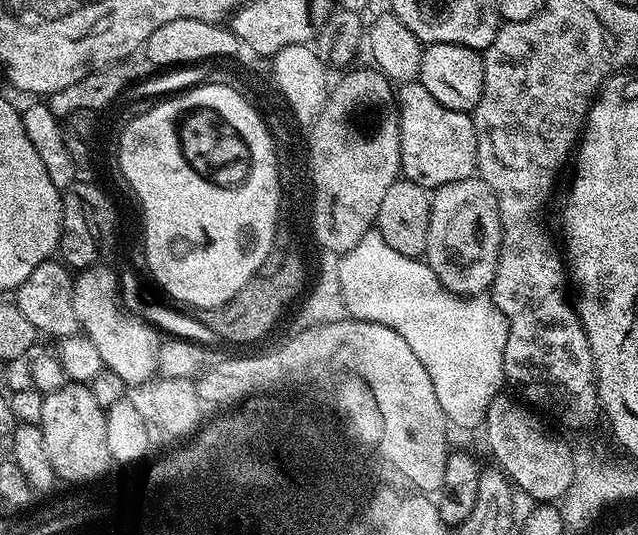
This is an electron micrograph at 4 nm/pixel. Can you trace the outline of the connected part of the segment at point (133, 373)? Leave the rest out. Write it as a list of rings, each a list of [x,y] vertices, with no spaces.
[[[106,266],[81,270],[73,278],[74,313],[80,322],[80,331],[98,347],[105,368],[118,373],[129,388],[139,389],[157,374],[162,339],[155,327],[125,310],[118,290],[117,272]]]

